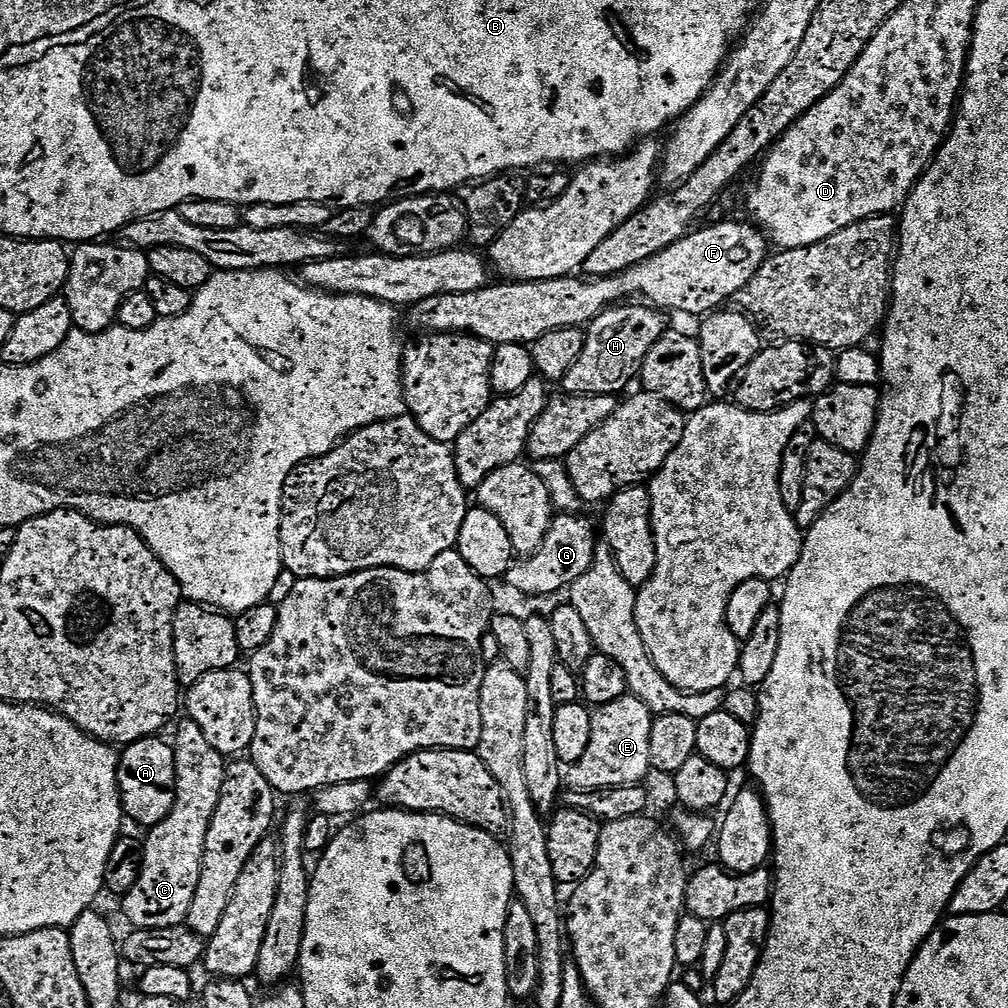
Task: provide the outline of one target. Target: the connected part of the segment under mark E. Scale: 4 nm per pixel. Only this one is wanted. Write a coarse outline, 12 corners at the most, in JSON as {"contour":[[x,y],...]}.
{"contour":[[637,696],[599,705],[569,789],[647,781],[654,713]]}

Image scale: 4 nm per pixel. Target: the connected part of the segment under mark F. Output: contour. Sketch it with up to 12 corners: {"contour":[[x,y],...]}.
{"contour":[[751,222],[697,227],[606,278],[489,283],[407,309],[493,346],[643,302],[703,318],[758,274]]}

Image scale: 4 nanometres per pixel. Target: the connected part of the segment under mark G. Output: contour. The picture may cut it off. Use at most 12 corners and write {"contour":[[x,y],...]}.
{"contour":[[560,514],[506,583],[552,596],[592,571],[598,532]]}

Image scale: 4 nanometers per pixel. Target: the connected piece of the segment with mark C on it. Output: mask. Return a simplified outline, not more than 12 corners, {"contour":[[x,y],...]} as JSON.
{"contour":[[193,720],[174,739],[176,804],[122,898],[137,928],[179,928],[202,874],[226,758]]}

